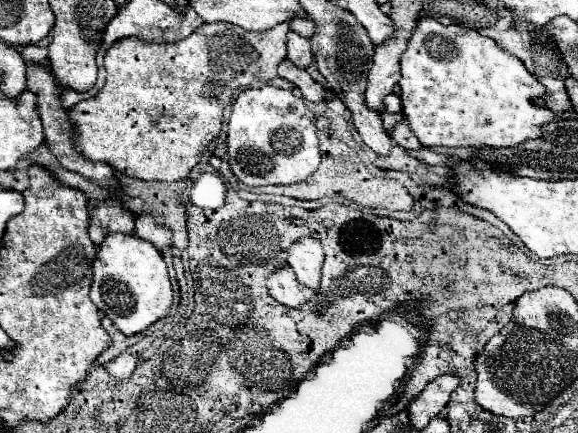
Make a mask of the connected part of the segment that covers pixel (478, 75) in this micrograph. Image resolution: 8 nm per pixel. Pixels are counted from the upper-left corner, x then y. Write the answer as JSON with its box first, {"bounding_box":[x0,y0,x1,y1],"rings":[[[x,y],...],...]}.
{"bounding_box":[398,16,556,146],"rings":[[[430,16],[418,18],[418,26],[400,58],[400,72],[402,78],[398,84],[402,88],[402,112],[422,146],[516,146],[528,138],[538,138],[540,126],[556,118],[550,110],[532,104],[532,98],[544,94],[544,86],[516,56],[500,50],[492,38],[462,24],[444,26]]]}

